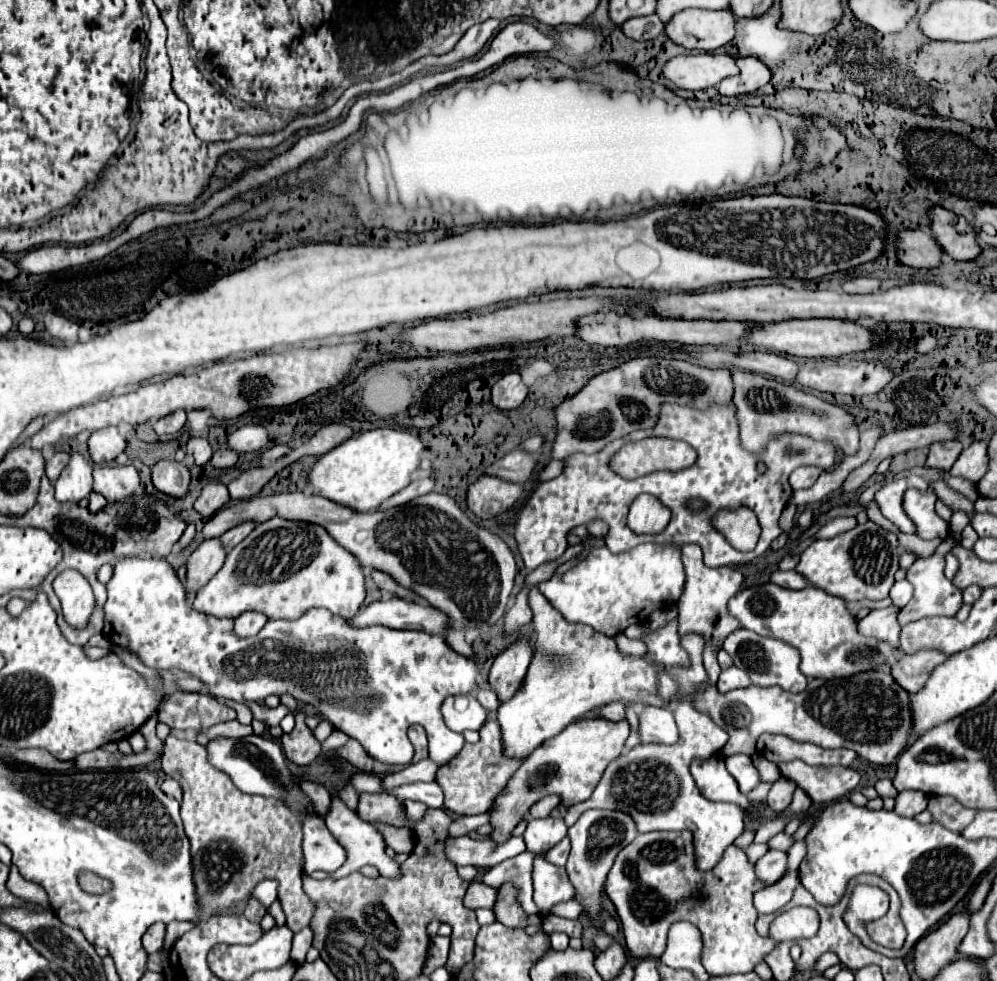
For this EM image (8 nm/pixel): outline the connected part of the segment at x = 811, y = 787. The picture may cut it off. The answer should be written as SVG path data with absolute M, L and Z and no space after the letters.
M801 759L779 763L781 773L793 779L811 799L813 805L833 803L849 795L859 785L859 773L849 767L811 767Z

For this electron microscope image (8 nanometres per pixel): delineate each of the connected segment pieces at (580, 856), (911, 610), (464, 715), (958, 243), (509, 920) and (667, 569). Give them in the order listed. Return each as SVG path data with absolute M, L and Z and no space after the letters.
M591 809L591 811L585 811L573 827L569 827L571 853L567 861L567 873L569 873L569 881L573 881L573 887L575 887L573 899L583 907L583 911L591 921L601 921L601 911L603 911L601 893L617 853L623 847L627 847L637 835L639 831L633 819L621 811Z
M949 535L939 547L937 551L927 557L927 559L917 559L909 569L907 569L907 581L913 585L913 597L911 601L901 609L899 613L899 623L905 625L909 621L917 621L917 619L923 619L923 617L937 617L937 615L945 615L945 617L955 617L957 611L961 609L963 605L963 597L961 597L961 591L943 575L943 567L945 567L945 553L951 551L953 545L959 543L959 535Z
M453 695L447 697L441 705L443 719L451 731L463 733L465 729L475 729L485 723L487 711L481 707L481 703L475 699L475 695Z
M935 207L931 211L931 219L935 239L947 255L957 261L973 261L981 255L977 233L965 217L955 215L953 211L947 211L943 207Z
M503 883L497 889L493 913L495 913L495 919L505 927L527 927L537 923L537 917L525 915L525 911L521 911L521 903L517 903L517 891L513 891L509 883Z
M645 543L625 553L611 553L605 545L595 547L581 563L565 571L561 577L539 583L539 591L551 605L563 613L567 621L591 625L595 631L615 637L631 623L645 623L655 609L677 603L685 585L681 549L671 545Z

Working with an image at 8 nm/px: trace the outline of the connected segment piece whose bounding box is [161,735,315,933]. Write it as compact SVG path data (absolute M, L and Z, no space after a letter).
M169 735L163 745L161 763L165 775L179 781L183 787L181 819L191 843L193 879L203 909L201 919L209 919L213 911L223 911L237 901L249 899L259 881L275 879L279 883L277 899L287 915L287 927L293 933L307 927L315 903L301 887L301 819L297 819L285 803L277 803L277 799L239 791L225 773L209 765L205 747L195 741Z

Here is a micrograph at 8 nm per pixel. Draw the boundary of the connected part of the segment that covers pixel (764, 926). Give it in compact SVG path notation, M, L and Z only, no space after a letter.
M777 913L759 915L759 917L757 917L757 923L755 923L757 933L759 933L759 935L763 935L763 937L767 937L767 935L769 935L769 925L771 925L771 921L773 921L775 917L777 917Z

